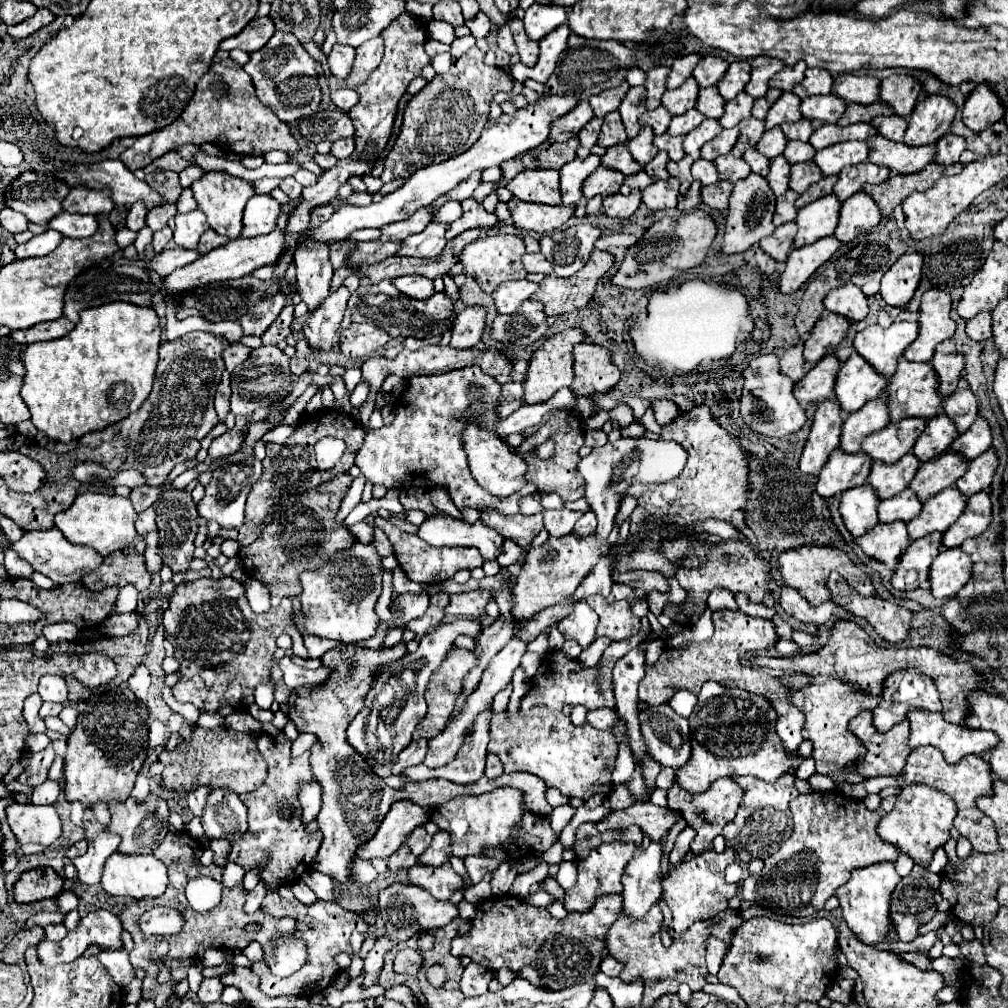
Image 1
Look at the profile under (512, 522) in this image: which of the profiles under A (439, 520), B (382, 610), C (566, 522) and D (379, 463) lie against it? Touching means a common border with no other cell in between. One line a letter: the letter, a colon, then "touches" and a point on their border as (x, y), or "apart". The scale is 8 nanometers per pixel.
A: touches (493, 529)
B: apart
C: touches (542, 520)
D: touches (500, 513)

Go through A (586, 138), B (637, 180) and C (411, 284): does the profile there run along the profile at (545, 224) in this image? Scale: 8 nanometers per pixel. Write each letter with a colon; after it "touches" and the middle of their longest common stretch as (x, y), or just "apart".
A: apart
B: apart
C: apart

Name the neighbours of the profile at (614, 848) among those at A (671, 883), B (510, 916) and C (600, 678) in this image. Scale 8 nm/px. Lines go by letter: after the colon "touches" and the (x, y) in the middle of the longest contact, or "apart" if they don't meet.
A: apart
B: touches (594, 903)
C: apart

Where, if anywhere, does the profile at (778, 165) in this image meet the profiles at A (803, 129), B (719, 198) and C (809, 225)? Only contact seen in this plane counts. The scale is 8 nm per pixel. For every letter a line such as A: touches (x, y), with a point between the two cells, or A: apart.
A: apart
B: apart
C: apart

